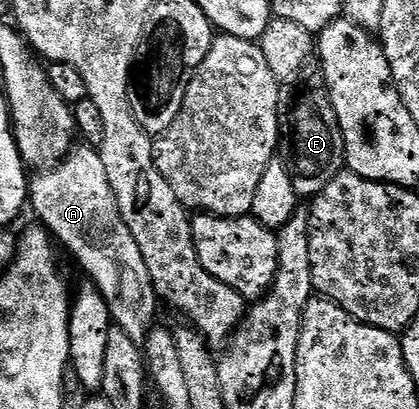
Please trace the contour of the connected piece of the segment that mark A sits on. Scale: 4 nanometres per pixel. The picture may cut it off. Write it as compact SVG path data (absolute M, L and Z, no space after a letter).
M39 95L36 108L30 112L31 118L48 120L36 128L36 141L31 141L30 153L23 159L25 165L36 169L30 180L30 208L36 211L36 216L57 241L60 240L72 251L73 256L82 267L88 271L93 280L95 291L99 292L109 308L111 323L121 328L137 346L143 345L148 339L153 327L152 319L156 316L156 300L158 304L158 289L152 285L152 271L142 258L142 250L138 250L138 242L134 242L134 234L130 234L128 224L122 218L116 195L107 181L103 158L95 147L80 148L72 157L66 160L70 145L76 134L76 120L71 112L69 103L61 98L48 99Z

